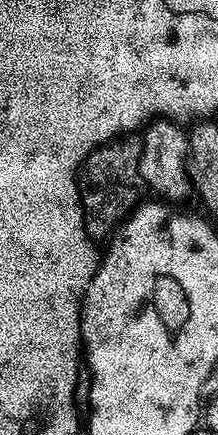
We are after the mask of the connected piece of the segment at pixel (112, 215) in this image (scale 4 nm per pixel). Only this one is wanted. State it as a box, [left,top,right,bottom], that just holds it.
[77,133,145,241]

